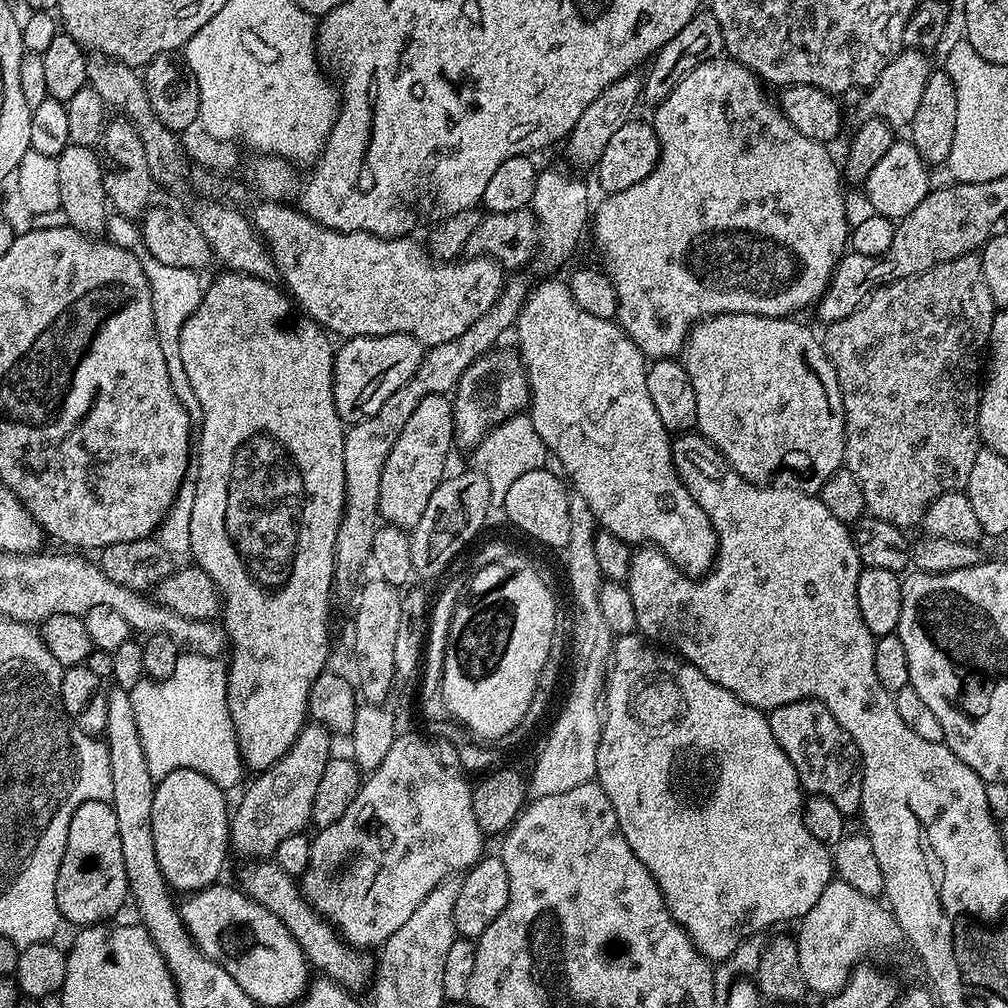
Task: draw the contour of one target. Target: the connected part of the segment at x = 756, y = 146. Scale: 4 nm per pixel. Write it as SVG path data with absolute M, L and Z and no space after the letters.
M724 54L694 66L694 70L690 70L690 74L686 74L682 82L674 86L674 90L670 90L665 100L655 105L653 112L656 113L650 117L652 129L660 143L660 161L654 170L642 178L642 182L626 190L607 193L603 197L605 200L597 208L595 205L591 213L590 236L596 239L596 248L600 251L599 263L603 271L608 273L618 294L620 305L616 308L615 319L645 357L652 360L679 357L685 351L689 332L709 316L720 316L723 312L741 312L788 318L800 314L796 312L803 308L811 309L828 288L836 264L846 255L850 244L850 219L848 220L848 208L844 205L845 185L842 183L841 165L832 161L831 154L824 149L827 147L821 141L806 138L802 130L795 128L785 118L779 103L764 93L763 87L765 85L756 73Z

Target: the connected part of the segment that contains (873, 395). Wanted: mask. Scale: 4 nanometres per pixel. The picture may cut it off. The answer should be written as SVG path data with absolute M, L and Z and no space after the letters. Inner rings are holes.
M969 254L967 256L959 256L953 260L942 262L938 266L934 266L930 270L926 270L922 274L914 274L910 278L902 278L898 282L890 282L882 285L877 292L873 292L868 297L868 301L863 304L858 310L854 310L854 314L850 314L850 318L842 318L838 322L827 325L822 332L822 343L824 345L824 352L830 358L830 362L834 366L834 370L838 374L838 386L842 390L842 406L844 407L844 463L843 467L850 470L850 474L854 474L854 478L858 478L858 486L862 486L862 494L866 497L866 506L871 515L882 518L882 522L890 522L894 526L905 530L912 530L912 527L919 525L924 519L924 512L930 506L930 502L934 502L934 498L938 498L947 492L958 492L967 489L968 479L970 478L970 470L974 466L974 458L980 452L982 441L980 438L980 428L976 424L976 419L980 413L980 393L982 391L982 360L980 364L980 355L985 355L986 349L989 347L992 338L992 320L997 314L997 306L992 301L990 294L990 286L986 286L986 278L984 271L980 265L980 257L976 254Z

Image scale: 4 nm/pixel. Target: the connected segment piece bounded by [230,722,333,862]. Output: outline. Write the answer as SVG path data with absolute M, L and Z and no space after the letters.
M305 723L294 746L290 746L290 750L286 750L286 754L278 758L274 766L259 773L248 789L245 787L239 793L240 805L237 808L235 805L230 816L230 848L235 855L237 852L240 856L248 856L244 858L252 862L275 857L282 838L304 832L312 824L318 782L322 782L322 770L326 770L333 755L331 739L333 737L328 729L321 724Z

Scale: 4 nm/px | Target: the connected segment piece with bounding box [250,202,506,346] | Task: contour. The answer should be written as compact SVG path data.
M260 202L250 212L250 219L267 244L279 279L284 279L291 299L333 337L406 334L413 336L421 346L450 342L474 326L474 322L494 306L506 283L505 269L486 256L460 258L455 262L419 260L416 256L408 260L407 239L387 240L369 232L335 232L333 228L317 224L297 207L282 202Z

